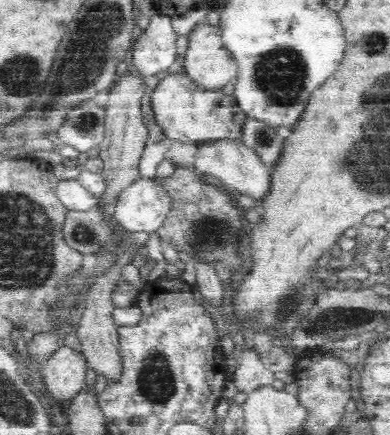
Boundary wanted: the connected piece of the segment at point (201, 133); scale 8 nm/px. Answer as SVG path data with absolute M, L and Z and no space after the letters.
M166 74L152 92L152 107L156 123L172 141L200 146L219 141L241 141L248 114L241 110L236 96L221 89L197 86L186 74Z

